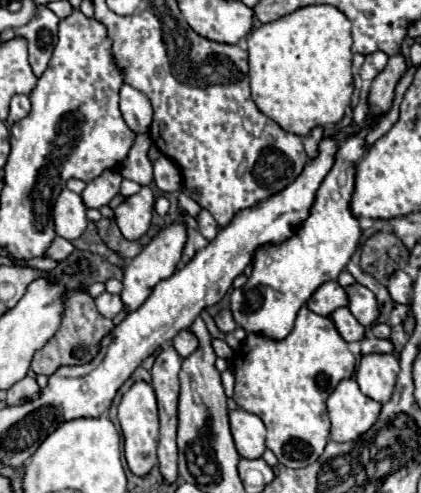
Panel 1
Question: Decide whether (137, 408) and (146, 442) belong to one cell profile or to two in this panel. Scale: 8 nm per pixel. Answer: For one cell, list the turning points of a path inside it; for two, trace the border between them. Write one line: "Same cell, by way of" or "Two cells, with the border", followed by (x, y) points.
Same cell, by way of (141, 425)

